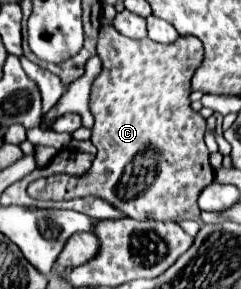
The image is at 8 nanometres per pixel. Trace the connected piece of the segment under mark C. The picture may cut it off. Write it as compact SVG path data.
M102 24L98 34L98 56L102 60L102 72L92 84L90 112L94 116L92 144L96 146L96 158L84 176L54 174L36 180L28 186L28 194L40 200L72 200L82 196L96 196L112 204L134 220L198 220L198 196L214 180L214 170L208 160L208 148L204 144L206 120L190 108L190 80L202 62L202 44L194 36L180 36L174 44L156 44L148 38L132 40L122 36L110 24Z

